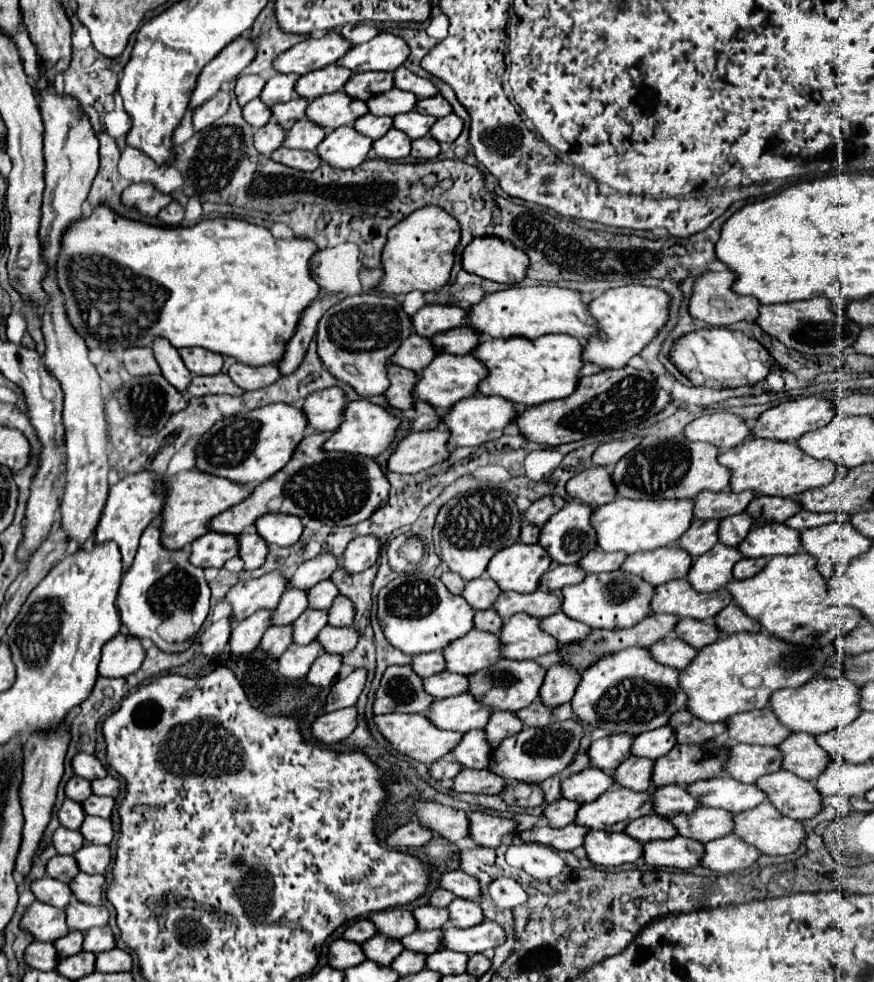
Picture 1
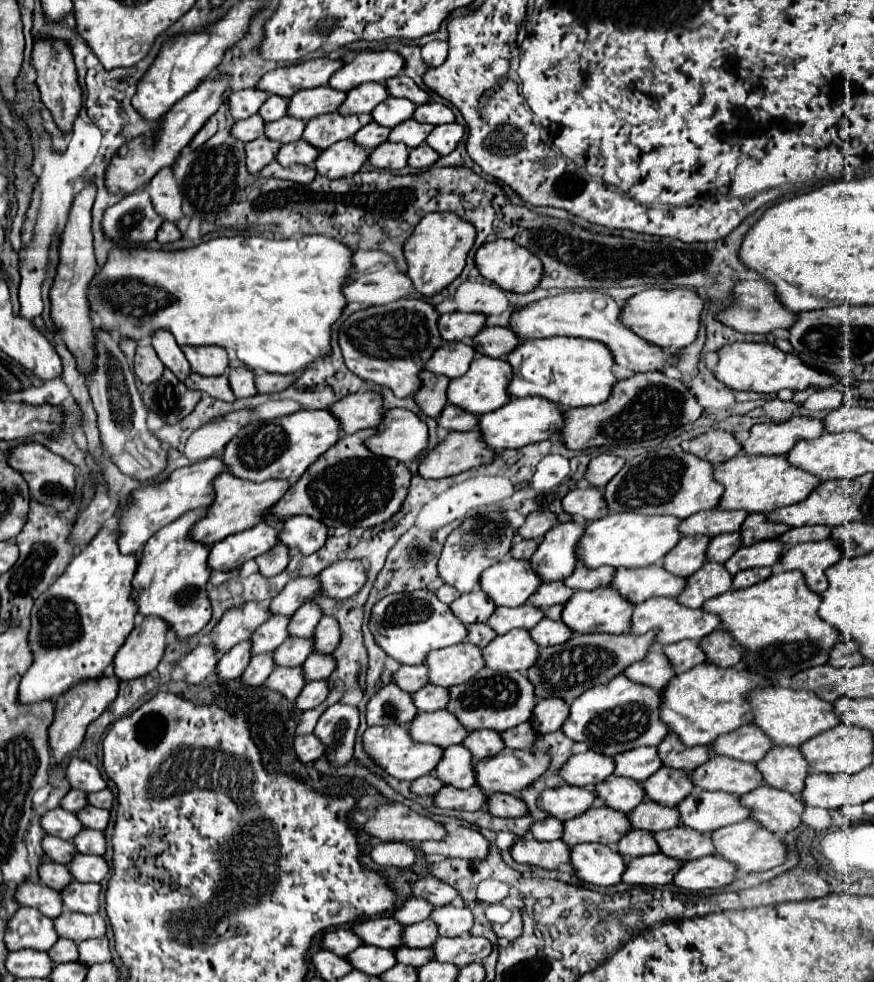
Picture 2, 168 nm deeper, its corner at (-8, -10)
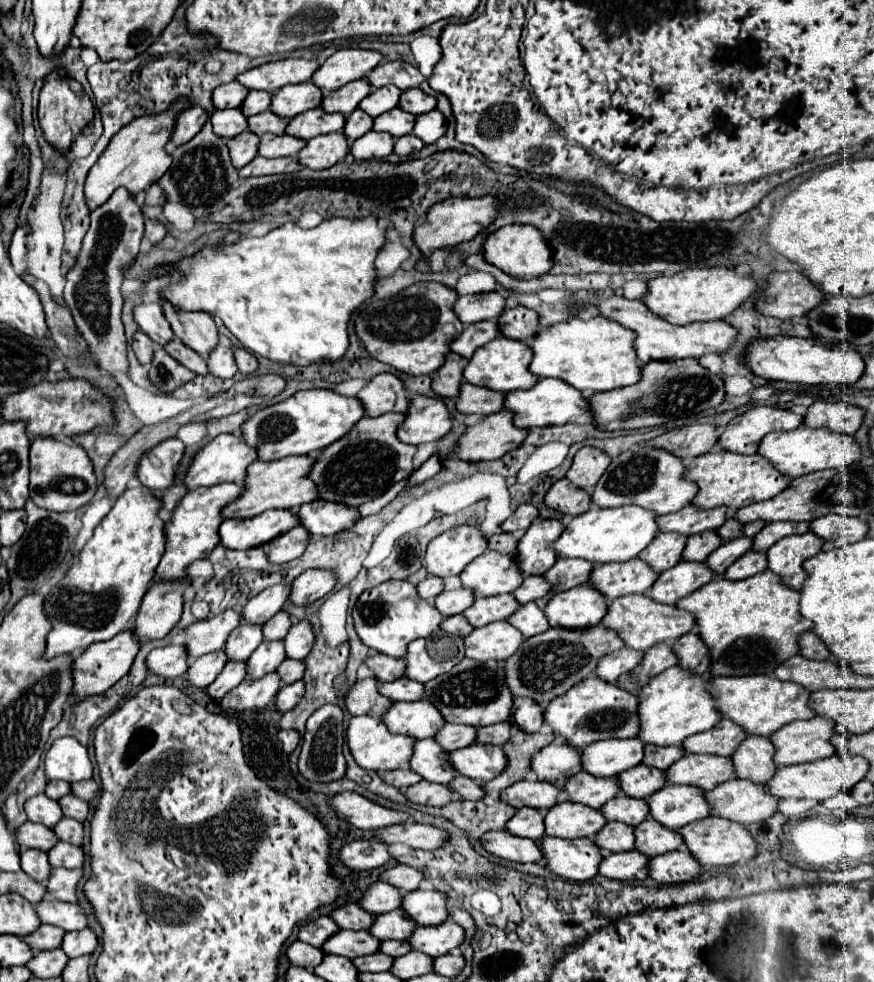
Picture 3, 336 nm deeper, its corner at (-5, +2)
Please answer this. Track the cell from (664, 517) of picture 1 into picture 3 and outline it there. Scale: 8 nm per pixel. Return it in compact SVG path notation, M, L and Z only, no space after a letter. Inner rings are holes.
M619 506L619 508L597 508L575 516L567 528L563 530L561 538L555 542L555 550L563 558L583 558L593 564L605 562L627 562L637 558L653 538L657 536L657 514L639 506Z

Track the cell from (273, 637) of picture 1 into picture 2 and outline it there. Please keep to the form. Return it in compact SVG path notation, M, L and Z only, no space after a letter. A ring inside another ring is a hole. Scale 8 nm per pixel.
M260 654L260 656L254 656L250 660L250 664L246 666L244 674L240 676L240 682L248 688L254 688L254 686L260 686L268 676L270 672L274 670L274 662L272 662L272 654Z

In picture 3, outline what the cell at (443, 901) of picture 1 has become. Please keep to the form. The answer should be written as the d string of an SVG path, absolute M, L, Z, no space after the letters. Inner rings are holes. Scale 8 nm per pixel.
M377 882L373 884L365 896L359 900L359 904L365 910L371 910L373 914L383 914L383 912L391 912L401 908L403 902L403 892L399 892L395 886L387 884L387 882Z

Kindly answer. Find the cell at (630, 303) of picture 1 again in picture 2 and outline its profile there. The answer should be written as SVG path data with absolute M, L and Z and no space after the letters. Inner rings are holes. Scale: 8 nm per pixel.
M676 288L676 290L644 290L632 298L628 298L628 306L622 310L622 322L642 336L644 340L666 348L666 350L680 350L696 340L696 334L700 330L702 310L706 306L706 300L700 298L694 290L688 288Z

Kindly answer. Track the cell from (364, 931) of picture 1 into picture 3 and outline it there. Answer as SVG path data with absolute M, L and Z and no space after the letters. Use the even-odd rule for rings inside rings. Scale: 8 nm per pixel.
M319 916L315 920L311 920L309 924L299 928L299 940L321 948L333 934L339 932L339 926L333 922L333 918L329 916Z

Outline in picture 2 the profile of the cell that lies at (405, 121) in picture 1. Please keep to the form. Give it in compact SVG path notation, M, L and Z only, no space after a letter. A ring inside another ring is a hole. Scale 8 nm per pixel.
M410 118L392 128L388 142L402 142L408 148L416 148L426 140L426 136L432 132L432 128L434 128L432 124L418 124L416 120Z

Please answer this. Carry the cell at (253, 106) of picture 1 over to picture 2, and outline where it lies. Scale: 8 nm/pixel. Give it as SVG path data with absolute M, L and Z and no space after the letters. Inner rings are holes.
M254 114L246 120L236 120L232 126L232 136L242 142L252 142L262 134L264 134L264 120L258 118L258 114Z

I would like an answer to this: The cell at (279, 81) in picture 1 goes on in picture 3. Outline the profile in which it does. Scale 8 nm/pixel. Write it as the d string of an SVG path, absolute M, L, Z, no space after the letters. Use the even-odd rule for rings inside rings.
M249 90L241 110L243 110L245 116L253 116L253 114L265 112L271 106L271 98L273 98L273 94L265 92L265 90Z

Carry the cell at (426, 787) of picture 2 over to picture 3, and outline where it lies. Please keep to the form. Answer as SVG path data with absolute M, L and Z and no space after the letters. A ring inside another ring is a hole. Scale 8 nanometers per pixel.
M397 768L397 770L391 770L391 772L383 772L381 778L391 784L391 786L397 786L399 790L405 790L413 784L417 784L421 780L421 776L417 772L413 772L411 768Z

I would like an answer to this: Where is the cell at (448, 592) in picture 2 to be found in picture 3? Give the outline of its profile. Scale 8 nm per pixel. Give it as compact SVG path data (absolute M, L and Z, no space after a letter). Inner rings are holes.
M427 576L423 582L419 582L417 590L419 590L419 596L421 596L421 598L425 598L425 600L435 600L435 596L439 596L439 594L445 590L445 584L443 584L443 578Z

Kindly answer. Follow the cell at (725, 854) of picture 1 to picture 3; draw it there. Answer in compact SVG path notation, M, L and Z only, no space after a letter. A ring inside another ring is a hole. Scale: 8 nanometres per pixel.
M675 850L655 856L649 862L649 876L659 884L679 884L695 880L703 874L703 866L695 862L693 854L687 850Z

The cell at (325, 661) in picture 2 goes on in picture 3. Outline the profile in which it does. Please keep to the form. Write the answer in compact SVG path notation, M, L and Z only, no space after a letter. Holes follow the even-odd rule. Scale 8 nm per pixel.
M287 658L287 660L277 668L277 672L279 672L279 676L283 678L285 684L293 684L293 682L297 682L297 680L303 678L305 668L307 668L307 664L305 664L303 660L291 660L291 658Z

